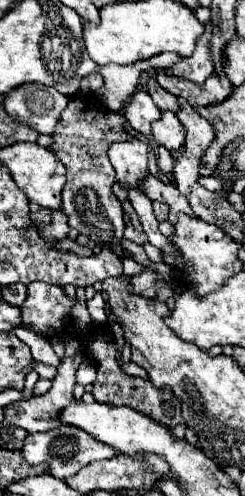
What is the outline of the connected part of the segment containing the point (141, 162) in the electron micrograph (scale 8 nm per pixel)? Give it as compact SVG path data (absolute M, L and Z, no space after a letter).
M134 135L128 141L114 141L108 149L108 159L116 169L116 179L140 187L138 181L148 175L148 143Z

